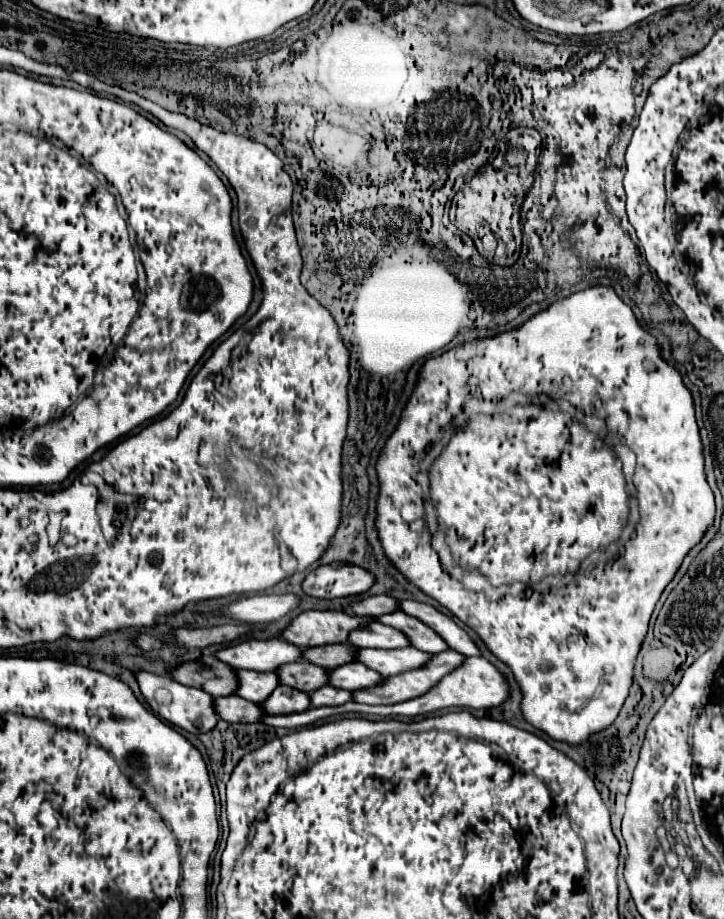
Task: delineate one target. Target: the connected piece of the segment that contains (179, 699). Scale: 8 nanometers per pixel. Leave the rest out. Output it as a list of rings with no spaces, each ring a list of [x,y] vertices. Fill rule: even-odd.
[[[143,670],[135,672],[135,678],[139,682],[143,698],[153,708],[153,712],[159,718],[171,722],[173,726],[179,726],[191,734],[203,734],[203,732],[209,732],[217,724],[217,714],[213,710],[213,696],[209,696],[207,692],[179,684],[169,676],[157,676],[157,674],[143,672]]]

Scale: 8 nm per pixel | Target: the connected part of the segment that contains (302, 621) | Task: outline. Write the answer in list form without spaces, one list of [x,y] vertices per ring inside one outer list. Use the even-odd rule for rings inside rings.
[[[305,610],[285,626],[281,638],[299,648],[343,644],[351,630],[369,620],[373,618],[359,618],[339,610]]]

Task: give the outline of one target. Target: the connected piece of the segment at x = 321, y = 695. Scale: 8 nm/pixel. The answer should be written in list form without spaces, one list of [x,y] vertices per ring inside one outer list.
[[[327,684],[327,686],[321,686],[315,692],[311,692],[309,700],[311,700],[311,706],[339,706],[339,704],[349,702],[351,696],[349,696],[349,690],[331,688]]]

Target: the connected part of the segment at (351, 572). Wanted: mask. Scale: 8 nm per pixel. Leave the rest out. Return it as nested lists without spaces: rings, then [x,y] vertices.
[[[333,562],[309,572],[301,588],[315,598],[345,598],[369,590],[371,584],[373,576],[367,570],[355,564]]]

